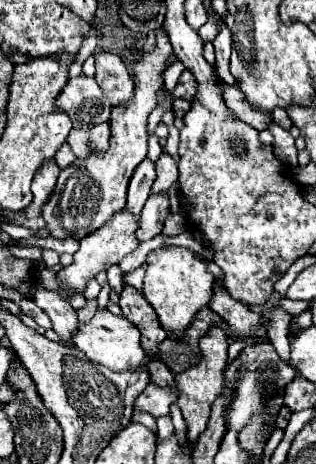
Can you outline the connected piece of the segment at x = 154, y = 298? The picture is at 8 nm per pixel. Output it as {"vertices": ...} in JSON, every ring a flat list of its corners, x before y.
{"vertices":[[164,247,152,251,146,257,146,275,144,275,144,297,156,311,166,335,170,339,180,339,190,327,196,313,208,305,212,297,214,275,206,271,204,259,184,247]]}

